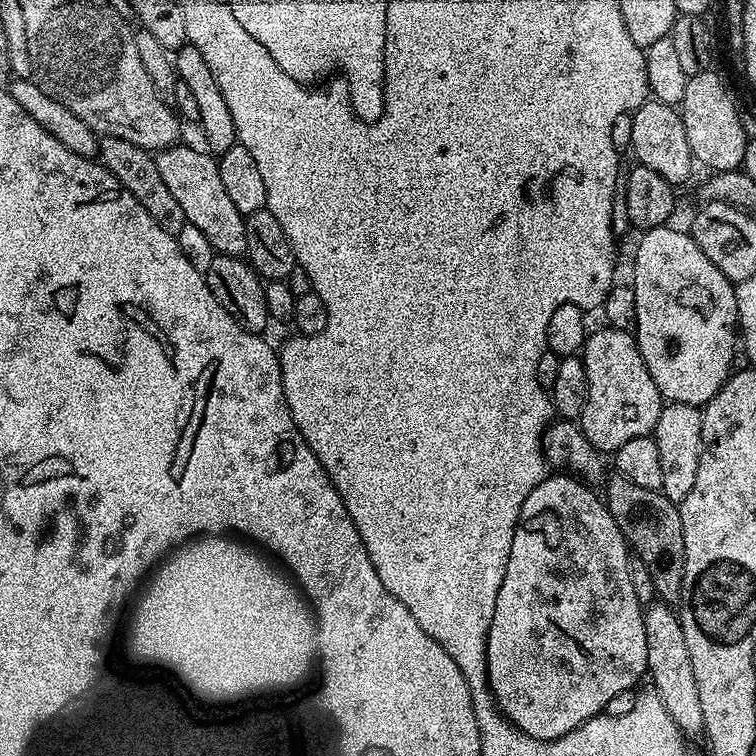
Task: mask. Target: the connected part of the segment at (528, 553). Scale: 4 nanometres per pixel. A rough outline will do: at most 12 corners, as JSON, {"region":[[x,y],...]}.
{"region":[[548,474],[522,502],[486,662],[557,740],[648,671],[630,547]]}

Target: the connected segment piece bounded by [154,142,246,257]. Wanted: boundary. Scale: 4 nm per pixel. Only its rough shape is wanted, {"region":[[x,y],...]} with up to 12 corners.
{"region":[[159,149],[162,182],[217,254],[246,253],[245,216],[217,161]]}

